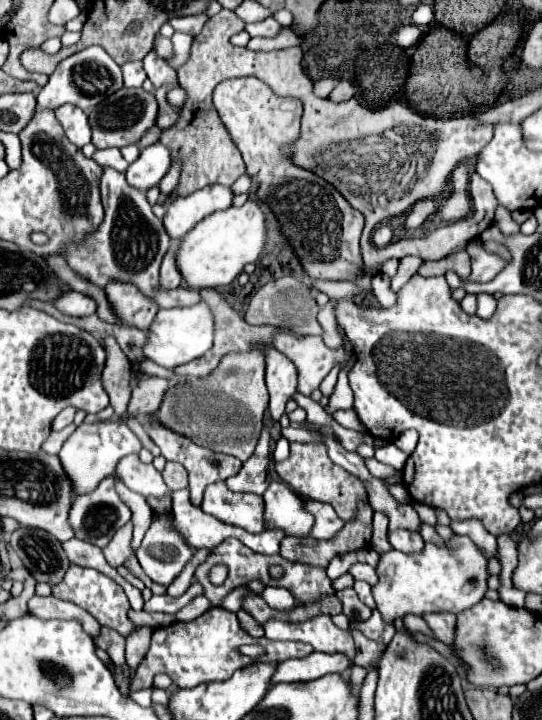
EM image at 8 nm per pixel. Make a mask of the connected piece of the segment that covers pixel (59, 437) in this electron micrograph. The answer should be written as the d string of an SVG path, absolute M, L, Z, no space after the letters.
M74 423L65 427L65 430L61 431L52 431L49 434L49 438L47 438L47 442L43 442L43 446L41 446L41 450L45 450L45 452L49 452L49 454L57 454L59 450L61 450L61 446L63 446L63 442L67 440L68 436L71 435L75 430Z

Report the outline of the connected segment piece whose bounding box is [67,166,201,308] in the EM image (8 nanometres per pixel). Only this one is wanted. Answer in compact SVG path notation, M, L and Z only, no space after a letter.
M103 166L101 176L101 196L105 208L105 220L97 228L95 234L87 238L83 246L69 246L67 262L69 266L91 280L93 284L105 288L109 280L121 280L135 284L143 294L153 298L161 308L175 308L175 306L193 306L201 302L199 292L191 288L175 288L163 290L159 286L159 266L169 250L171 238L165 232L163 222L153 214L151 204L147 200L145 190L135 190L127 180L125 174L117 172L115 168Z

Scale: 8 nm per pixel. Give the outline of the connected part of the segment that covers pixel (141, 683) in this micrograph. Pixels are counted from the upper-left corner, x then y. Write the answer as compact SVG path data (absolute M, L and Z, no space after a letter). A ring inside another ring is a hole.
M209 608L203 616L191 620L191 622L175 622L163 628L157 628L151 638L151 648L143 662L139 664L135 678L131 682L129 692L149 688L153 684L153 676L163 672L167 674L177 688L195 688L201 682L225 682L225 678L231 678L231 674L255 660L263 662L283 662L289 658L303 658L311 654L313 648L303 642L279 642L269 638L251 638L245 630L241 630L239 620L233 612L227 612L223 608ZM243 644L259 644L265 648L265 654L261 656L245 656L239 654L237 648Z

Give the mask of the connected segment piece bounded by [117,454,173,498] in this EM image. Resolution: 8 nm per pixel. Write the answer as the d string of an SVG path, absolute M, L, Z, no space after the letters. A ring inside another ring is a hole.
M135 454L125 456L119 466L117 466L117 474L121 476L123 484L143 496L155 496L155 498L163 498L163 496L171 496L173 492L167 488L167 484L163 482L161 474L155 470L153 464L141 464L137 460Z

